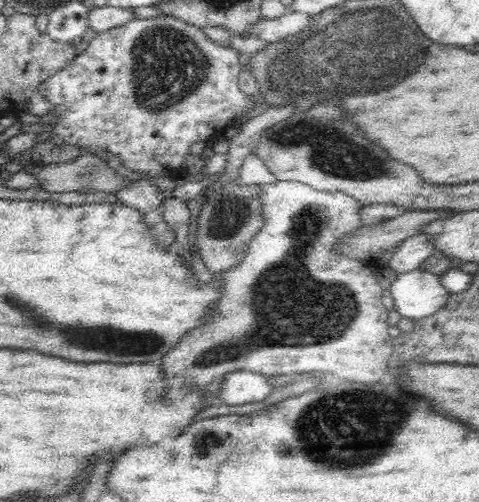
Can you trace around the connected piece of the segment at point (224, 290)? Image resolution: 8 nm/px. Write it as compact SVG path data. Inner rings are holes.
M276 181L267 184L261 193L262 216L263 222L258 231L254 233L252 242L249 244L246 256L236 264L230 271L224 272L217 277L222 281L220 285L220 299L212 305L212 313L204 319L204 325L198 325L196 329L188 331L188 335L180 337L180 341L170 349L157 364L164 374L164 386L166 391L164 395L158 397L155 405L169 402L169 393L176 391L179 395L186 392L195 392L204 389L209 383L214 383L216 377L223 374L243 371L260 373L265 377L272 375L288 375L294 373L310 373L310 371L320 371L320 373L334 373L332 377L344 377L344 379L352 379L352 381L362 381L362 383L374 383L378 379L382 379L382 375L388 372L389 357L393 352L393 338L388 334L388 311L380 300L382 297L382 288L378 286L376 275L380 273L379 261L358 262L354 258L346 258L346 256L335 256L331 253L331 248L337 243L338 237L344 237L356 229L360 229L365 225L365 220L359 218L359 208L362 207L352 197L344 193L328 193L320 192L313 187L294 181Z

